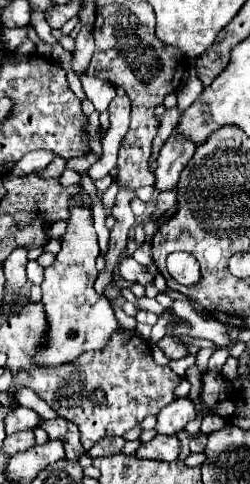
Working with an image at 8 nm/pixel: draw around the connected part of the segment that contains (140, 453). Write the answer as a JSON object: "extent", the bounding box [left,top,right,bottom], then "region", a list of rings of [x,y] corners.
{"extent":[136,436,180,462],"region":[[[154,436],[150,442],[140,444],[136,450],[136,458],[146,458],[146,460],[164,460],[172,462],[178,458],[180,452],[180,442],[178,438],[166,438],[166,436]]]}

